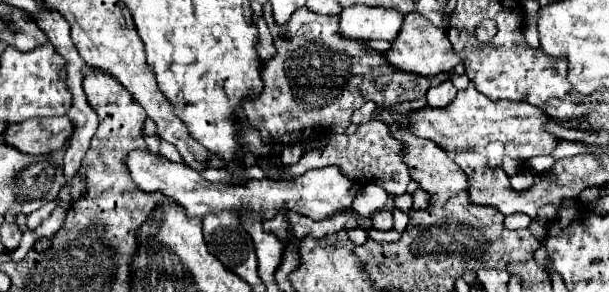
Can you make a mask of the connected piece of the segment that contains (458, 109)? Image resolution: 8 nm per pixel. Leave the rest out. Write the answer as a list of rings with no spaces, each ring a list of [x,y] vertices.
[[[474,85],[468,91],[458,91],[454,101],[448,107],[422,107],[418,111],[408,113],[408,129],[414,131],[418,137],[426,137],[436,141],[448,153],[460,151],[474,151],[486,153],[488,167],[500,167],[504,157],[512,159],[530,159],[534,155],[550,155],[556,147],[556,137],[546,133],[542,123],[548,119],[544,111],[530,103],[506,101],[506,99],[488,99],[486,95],[478,93]]]

